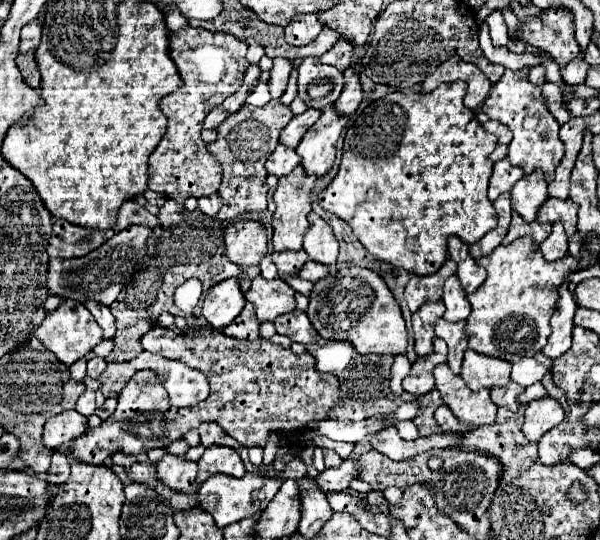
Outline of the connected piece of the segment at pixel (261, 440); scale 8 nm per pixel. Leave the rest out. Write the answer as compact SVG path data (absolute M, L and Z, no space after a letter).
M153 326L141 338L143 350L169 360L185 362L203 372L209 380L211 394L201 404L187 408L195 412L197 422L217 422L239 444L265 446L271 432L293 436L301 422L315 422L329 418L329 412L341 404L341 384L337 376L317 372L315 360L309 352L293 354L271 340L259 338L259 348L249 342L229 338L221 332L199 334L193 330L175 332L171 328Z

